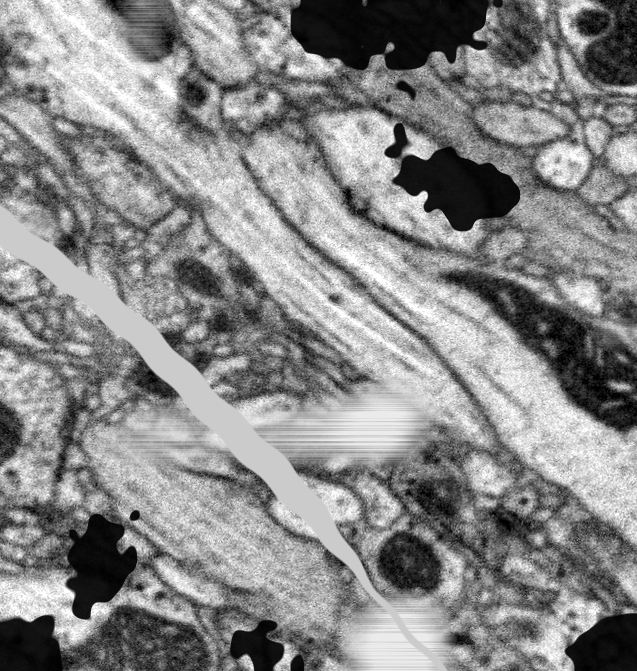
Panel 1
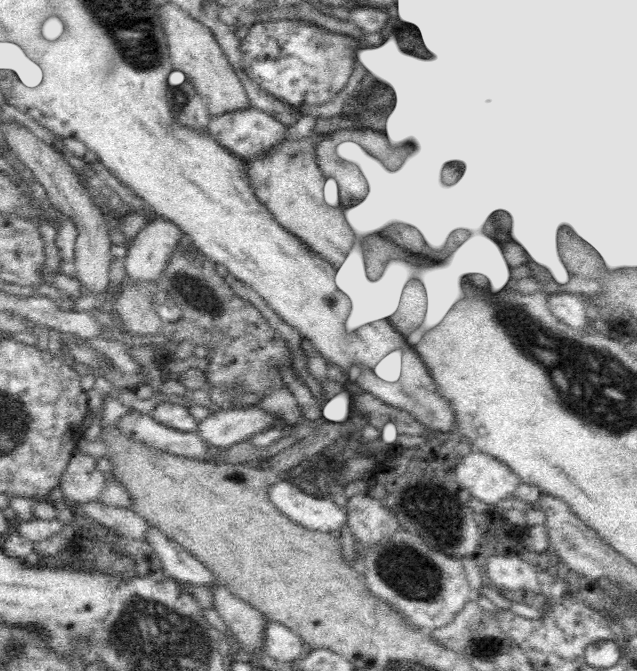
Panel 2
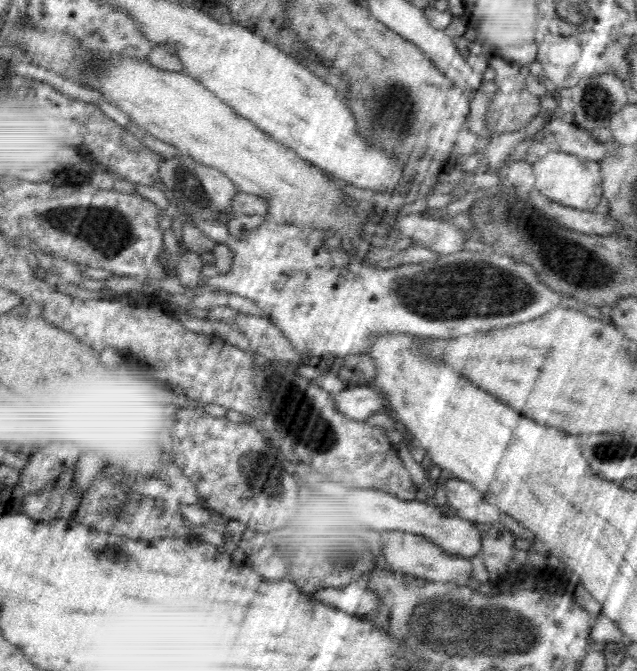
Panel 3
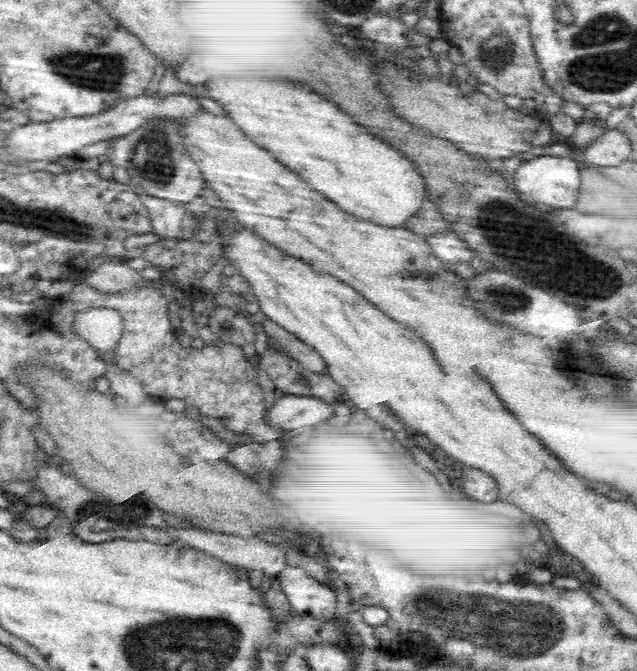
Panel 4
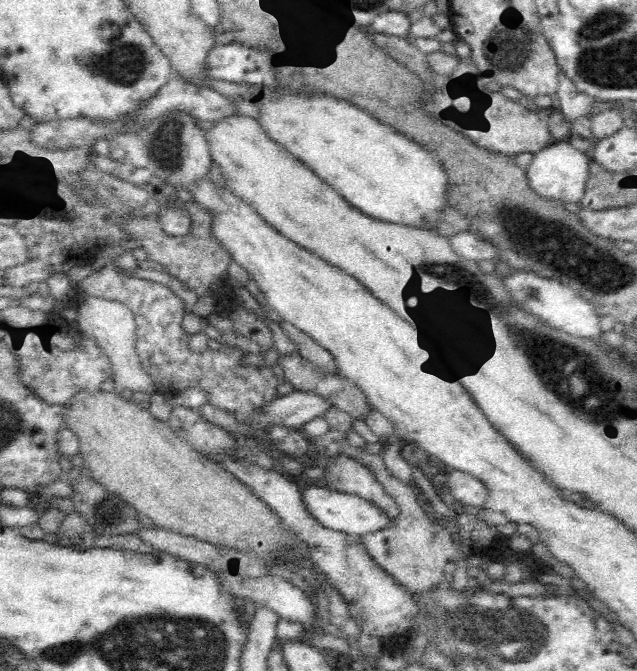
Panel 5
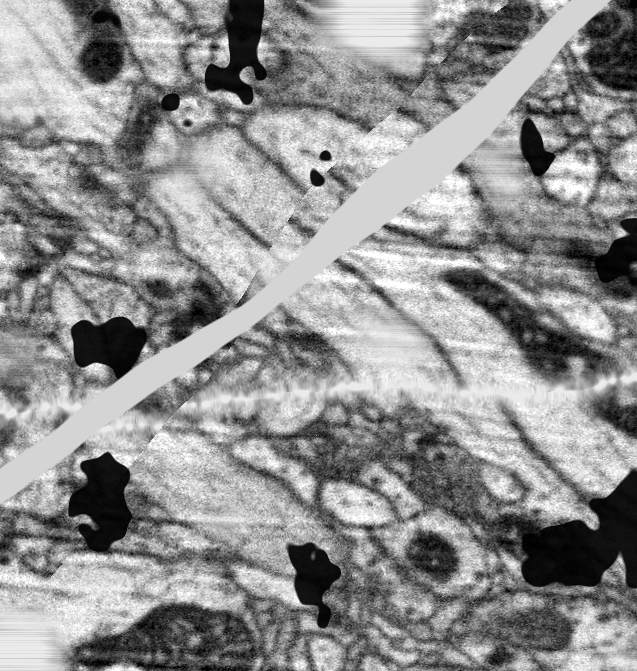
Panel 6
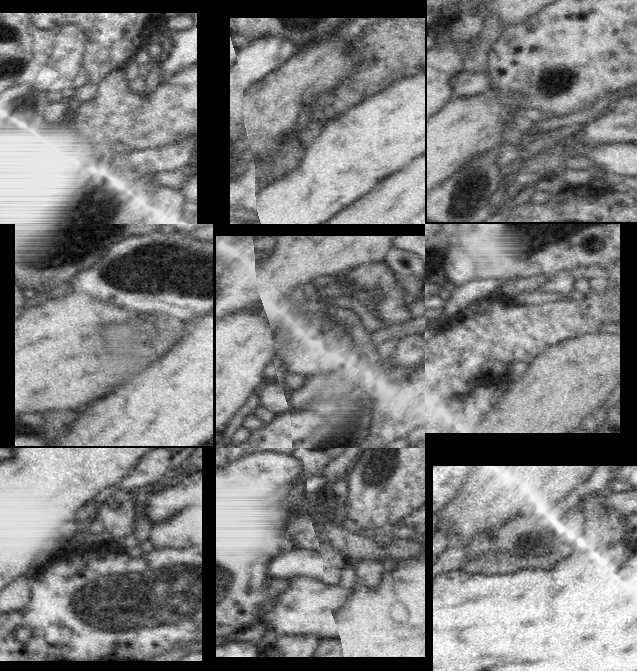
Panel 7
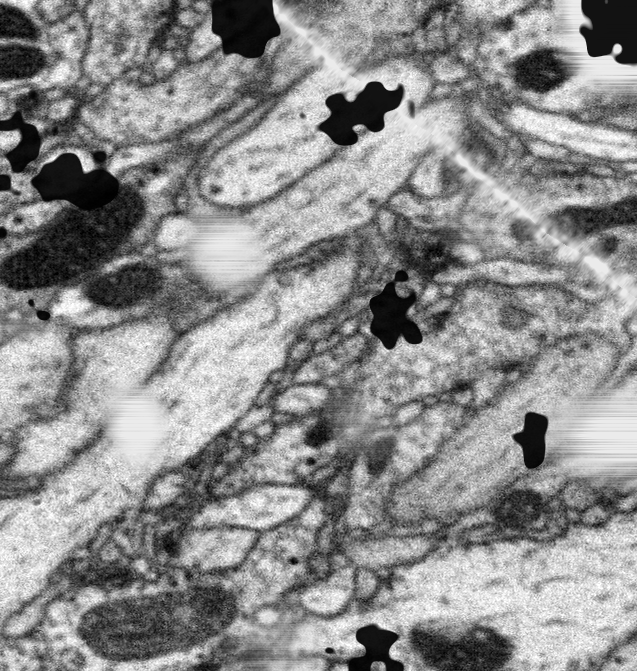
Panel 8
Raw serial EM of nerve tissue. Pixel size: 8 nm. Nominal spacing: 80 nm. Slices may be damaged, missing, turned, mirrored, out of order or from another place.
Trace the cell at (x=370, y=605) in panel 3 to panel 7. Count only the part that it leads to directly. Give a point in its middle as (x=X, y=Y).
(x=314, y=565)

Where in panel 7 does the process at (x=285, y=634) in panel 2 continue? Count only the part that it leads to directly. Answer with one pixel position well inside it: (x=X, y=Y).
(x=292, y=651)

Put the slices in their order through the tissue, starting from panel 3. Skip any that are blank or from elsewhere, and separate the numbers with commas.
3, 7, 8, 4, 5, 6, 1, 2

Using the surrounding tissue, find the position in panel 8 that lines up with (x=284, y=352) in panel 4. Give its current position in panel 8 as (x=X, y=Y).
(x=333, y=341)

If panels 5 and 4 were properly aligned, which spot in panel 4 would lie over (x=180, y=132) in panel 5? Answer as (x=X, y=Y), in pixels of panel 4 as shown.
(x=167, y=138)

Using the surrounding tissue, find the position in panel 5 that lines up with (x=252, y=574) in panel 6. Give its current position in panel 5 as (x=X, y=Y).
(x=222, y=575)

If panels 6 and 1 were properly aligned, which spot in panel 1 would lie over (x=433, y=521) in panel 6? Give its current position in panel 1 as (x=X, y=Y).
(x=413, y=522)

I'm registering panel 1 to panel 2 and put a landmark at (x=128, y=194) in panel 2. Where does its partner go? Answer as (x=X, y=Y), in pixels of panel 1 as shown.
(x=139, y=182)

